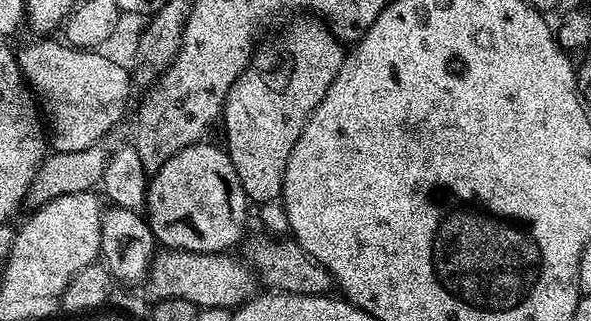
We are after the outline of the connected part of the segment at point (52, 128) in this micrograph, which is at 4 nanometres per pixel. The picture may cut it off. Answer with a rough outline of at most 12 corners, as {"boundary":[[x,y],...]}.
{"boundary":[[56,38],[19,49],[57,152],[101,143],[129,69]]}

